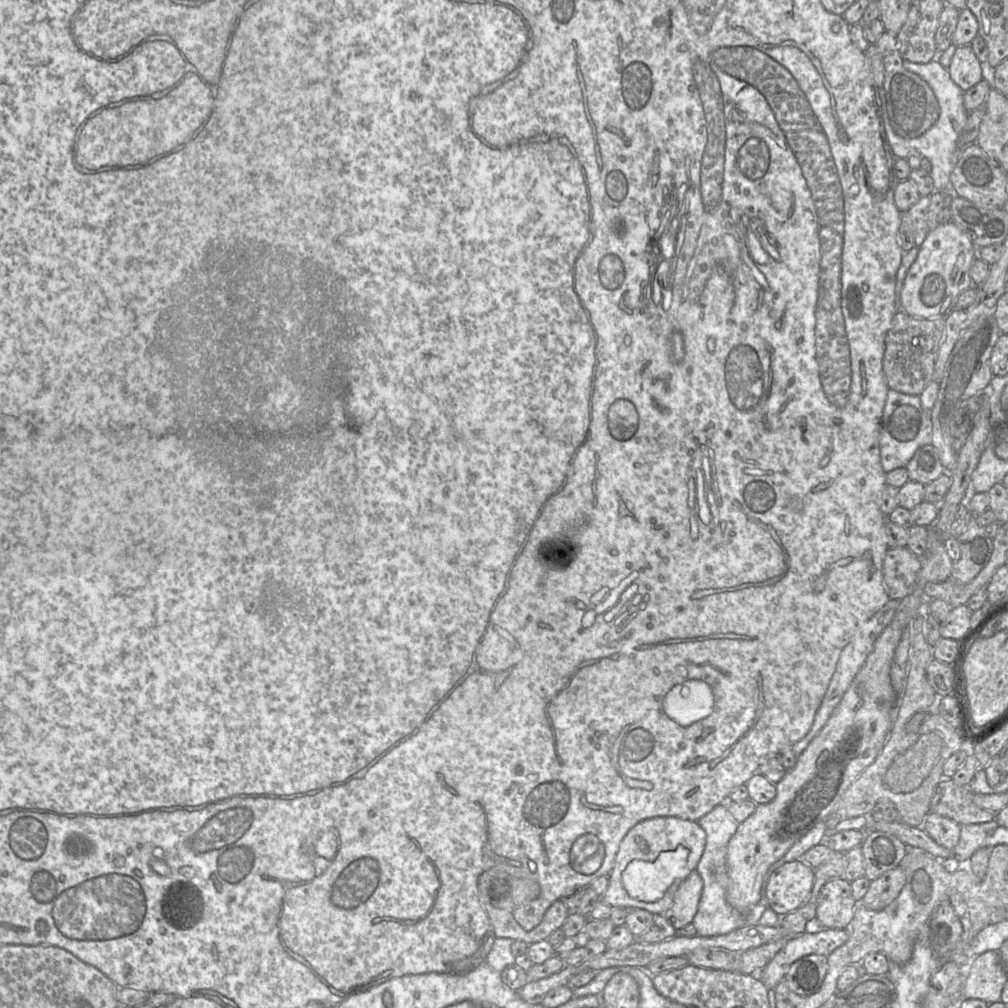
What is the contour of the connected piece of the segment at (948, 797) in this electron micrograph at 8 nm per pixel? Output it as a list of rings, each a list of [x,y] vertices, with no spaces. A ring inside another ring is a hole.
[[[951,778],[937,784],[930,811],[948,817],[960,825],[989,822],[996,813],[982,809],[973,802],[973,792],[967,786],[956,785]]]

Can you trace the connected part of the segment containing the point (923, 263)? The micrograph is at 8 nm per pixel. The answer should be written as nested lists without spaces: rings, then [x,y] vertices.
[[[953,222],[931,229],[907,271],[900,294],[902,310],[915,318],[946,317],[955,309],[958,296],[974,286],[970,268],[978,257],[978,249]]]

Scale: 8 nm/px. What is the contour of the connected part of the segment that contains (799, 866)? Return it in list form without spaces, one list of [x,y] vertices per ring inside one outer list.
[[[801,856],[785,863],[768,877],[764,897],[767,906],[785,916],[804,905],[814,884],[814,869]]]

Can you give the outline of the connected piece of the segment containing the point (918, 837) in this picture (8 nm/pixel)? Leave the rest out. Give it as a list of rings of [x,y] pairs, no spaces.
[[[871,819],[870,831],[892,834],[907,847],[920,848],[940,860],[954,856],[953,849],[937,844],[922,827],[912,827],[902,822],[875,822]]]

